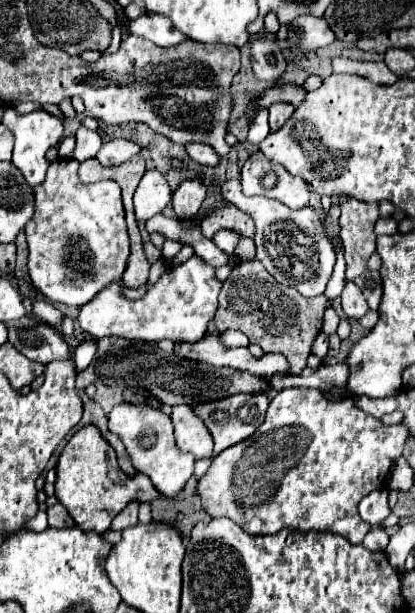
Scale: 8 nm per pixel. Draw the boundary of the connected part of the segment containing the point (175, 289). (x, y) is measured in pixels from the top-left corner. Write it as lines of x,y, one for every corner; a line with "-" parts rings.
191,256
187,262
179,266
165,264
167,270
159,276
159,280
147,290
147,294
139,300
129,300
123,294
125,284
121,280
111,282
97,298
79,308
79,324
93,338
125,338
125,340
143,340
157,344
159,340
173,342
199,342
205,338
207,324
215,316
217,296
221,290
221,282
215,276
215,268
201,258

